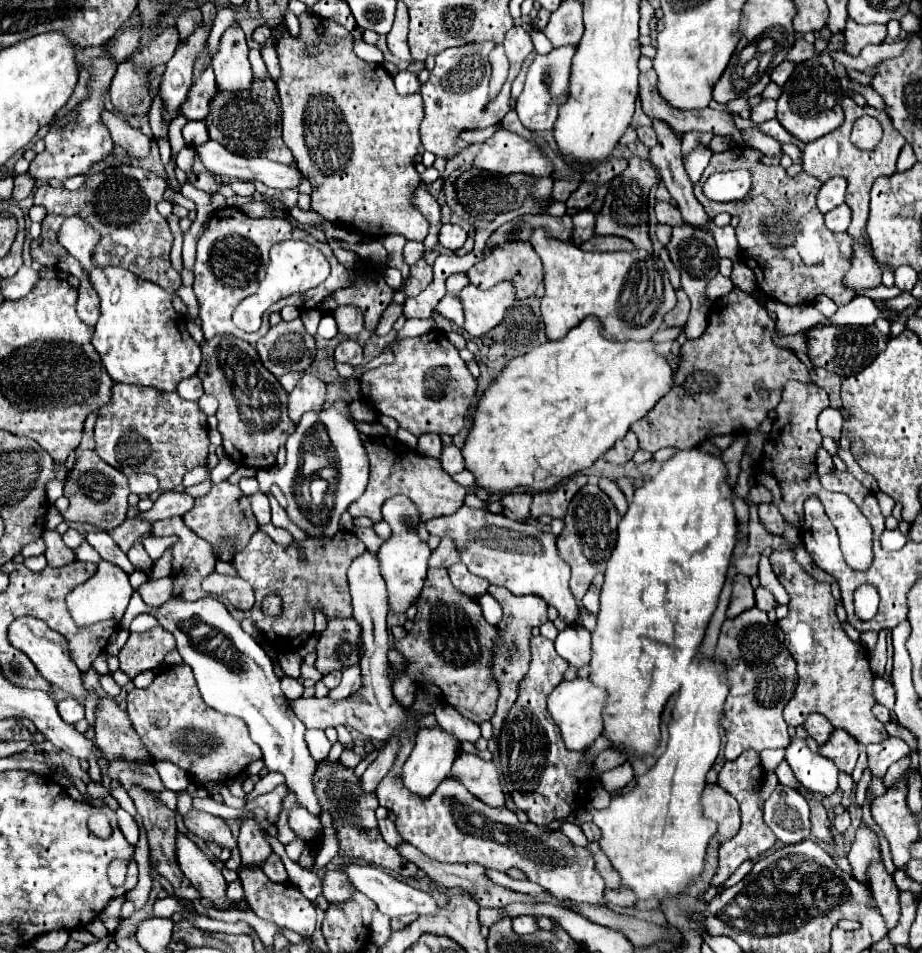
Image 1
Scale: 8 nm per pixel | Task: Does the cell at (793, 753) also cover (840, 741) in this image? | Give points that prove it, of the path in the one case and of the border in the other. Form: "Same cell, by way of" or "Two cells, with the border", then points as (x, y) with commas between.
Two cells, with the border (818, 752), (819, 754), (821, 754), (821, 756), (825, 756), (825, 758), (832, 760), (837, 765), (837, 768), (840, 771)

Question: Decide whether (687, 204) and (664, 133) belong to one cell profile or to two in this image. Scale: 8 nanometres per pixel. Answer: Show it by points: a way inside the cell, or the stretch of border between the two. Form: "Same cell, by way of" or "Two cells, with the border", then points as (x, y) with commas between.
Same cell, by way of (690, 203)

